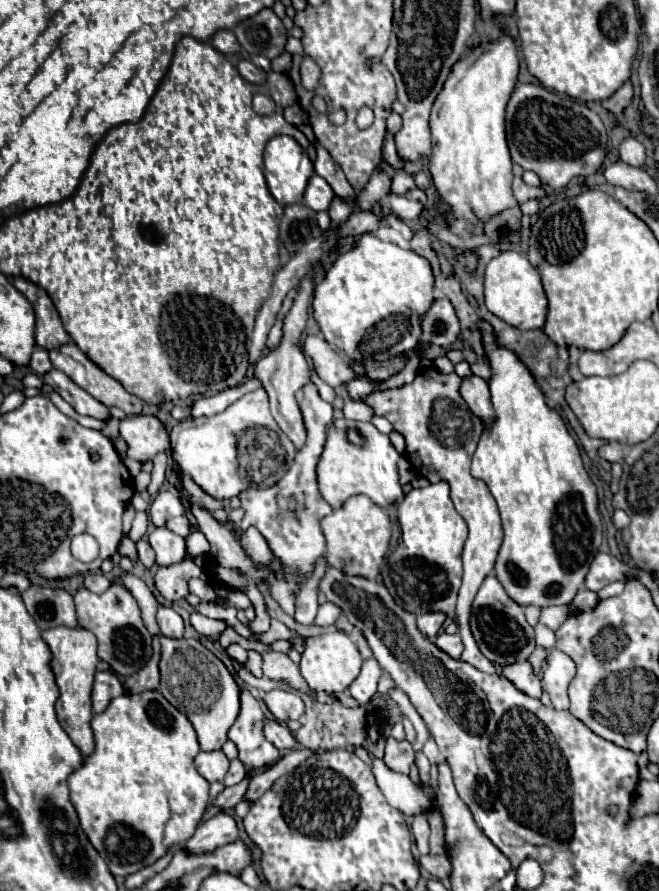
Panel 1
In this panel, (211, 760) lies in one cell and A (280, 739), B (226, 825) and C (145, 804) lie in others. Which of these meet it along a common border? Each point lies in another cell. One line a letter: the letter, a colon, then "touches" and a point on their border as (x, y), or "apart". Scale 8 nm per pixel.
A: apart
B: apart
C: touches (198, 771)

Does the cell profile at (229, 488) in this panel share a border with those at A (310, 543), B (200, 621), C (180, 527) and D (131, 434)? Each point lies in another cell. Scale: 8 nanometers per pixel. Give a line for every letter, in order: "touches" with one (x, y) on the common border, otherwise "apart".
A: touches (264, 487)
B: apart
C: apart
D: touches (169, 443)

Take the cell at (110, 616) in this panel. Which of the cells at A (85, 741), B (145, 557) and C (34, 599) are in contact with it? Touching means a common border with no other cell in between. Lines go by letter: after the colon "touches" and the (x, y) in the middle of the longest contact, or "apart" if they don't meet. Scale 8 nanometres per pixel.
A: touches (94, 637)
B: apart
C: touches (75, 611)

